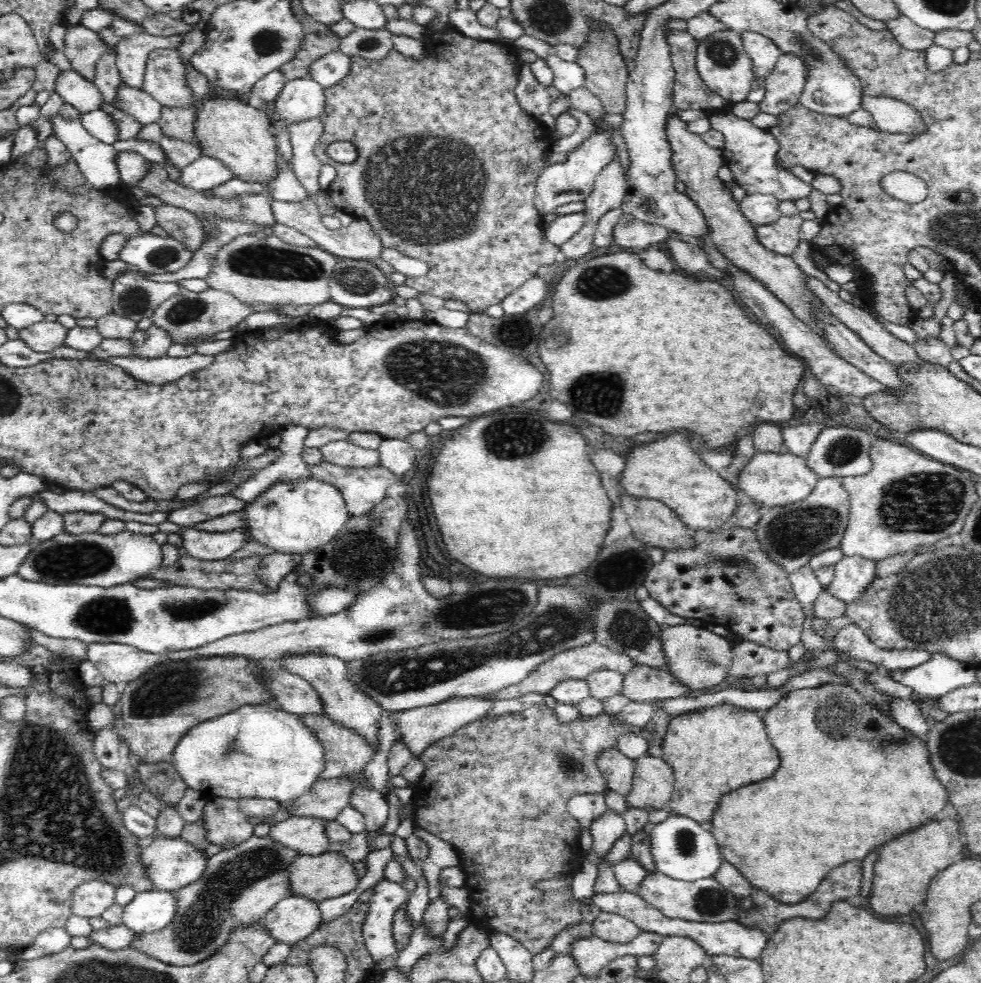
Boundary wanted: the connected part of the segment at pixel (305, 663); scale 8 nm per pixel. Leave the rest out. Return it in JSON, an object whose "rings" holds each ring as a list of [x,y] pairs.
{"rings":[[[302,653],[283,656],[277,660],[275,665],[288,670],[292,674],[300,675],[310,682],[318,691],[322,703],[324,703],[326,716],[344,725],[344,727],[354,730],[354,733],[362,735],[370,743],[370,747],[374,749],[375,754],[378,742],[377,728],[382,707],[352,681],[352,675],[350,675],[348,670],[348,661],[332,655]]]}

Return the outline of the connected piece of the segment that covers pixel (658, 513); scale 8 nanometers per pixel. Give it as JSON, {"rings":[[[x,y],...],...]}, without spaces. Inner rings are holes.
{"rings":[[[623,492],[620,502],[633,535],[644,544],[665,551],[690,548],[696,544],[694,537],[688,535],[688,527],[662,501],[636,498]]]}

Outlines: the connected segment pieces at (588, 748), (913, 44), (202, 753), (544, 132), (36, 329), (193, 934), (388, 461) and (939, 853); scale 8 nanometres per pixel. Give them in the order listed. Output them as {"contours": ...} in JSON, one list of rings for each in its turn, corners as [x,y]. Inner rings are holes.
{"contours":[[[[542,701],[531,706],[528,710],[520,712],[507,712],[503,715],[488,713],[485,717],[470,722],[470,724],[460,726],[454,734],[433,742],[421,754],[425,771],[418,784],[418,788],[414,789],[415,793],[411,802],[415,810],[412,819],[414,824],[416,827],[426,830],[426,832],[432,833],[443,841],[450,843],[459,856],[460,866],[465,871],[467,877],[464,886],[468,889],[468,892],[470,892],[471,898],[471,910],[468,916],[470,923],[482,928],[486,932],[506,933],[513,936],[515,940],[518,940],[518,942],[532,953],[532,956],[549,949],[552,940],[556,938],[555,934],[558,934],[567,926],[572,926],[583,921],[580,913],[581,905],[575,900],[571,884],[574,880],[574,874],[582,868],[586,851],[580,846],[582,828],[580,822],[570,817],[567,810],[568,800],[574,798],[576,794],[601,793],[606,790],[608,788],[606,779],[601,776],[596,762],[599,754],[602,754],[602,750],[616,747],[616,740],[618,740],[622,734],[628,734],[628,732],[638,732],[642,734],[641,729],[634,730],[630,725],[624,725],[624,723],[620,723],[620,721],[616,721],[614,718],[616,718],[616,715],[602,713],[597,717],[581,716],[576,720],[572,720],[572,722],[566,722],[566,724],[564,724],[554,715],[554,710]],[[554,878],[563,878],[563,880],[567,882],[566,886],[564,886],[562,890],[558,890],[558,892],[545,892],[545,890],[540,890],[535,886],[536,882],[554,880]]],[[[900,14],[898,18],[888,20],[886,26],[898,41],[898,44],[908,50],[926,50],[933,45],[936,32],[920,28],[907,16]]],[[[268,702],[242,705],[228,714],[193,726],[178,742],[171,763],[187,786],[200,790],[206,798],[270,798],[281,804],[306,795],[320,779],[326,759],[322,743],[310,732],[300,715],[282,711]]],[[[449,23],[438,32],[432,32],[428,28],[428,35],[424,36],[424,48],[426,56],[422,60],[406,58],[397,50],[390,50],[386,58],[380,62],[370,62],[365,58],[350,57],[350,72],[348,76],[332,86],[324,88],[326,106],[320,114],[320,120],[324,123],[324,133],[314,147],[314,154],[322,161],[322,164],[330,164],[336,169],[336,178],[330,183],[328,193],[338,211],[345,212],[355,218],[363,218],[377,233],[384,248],[393,248],[410,258],[422,260],[430,265],[428,274],[418,277],[407,277],[406,284],[415,288],[420,293],[432,294],[445,298],[466,302],[472,313],[482,313],[488,306],[498,304],[506,300],[511,292],[518,290],[522,284],[526,284],[532,276],[543,272],[545,267],[554,263],[556,250],[552,244],[543,237],[544,220],[538,214],[535,207],[535,184],[538,176],[544,172],[544,154],[550,151],[551,142],[555,135],[547,130],[540,119],[526,113],[516,98],[515,88],[518,84],[518,66],[522,64],[516,53],[516,48],[509,43],[502,44],[498,40],[486,41],[468,38],[466,35],[454,30]],[[434,140],[444,140],[450,148],[416,148],[416,146],[430,146]],[[336,141],[350,141],[356,145],[357,157],[350,164],[340,163],[328,156],[326,148]]],[[[42,320],[29,328],[21,329],[19,335],[35,352],[50,352],[54,348],[65,346],[68,331],[58,321]]],[[[252,836],[246,842],[232,849],[223,849],[208,859],[206,871],[197,882],[174,892],[176,895],[176,914],[174,920],[162,930],[145,935],[137,935],[130,948],[148,954],[150,958],[160,959],[166,964],[174,966],[190,966],[201,960],[214,956],[216,950],[226,946],[229,934],[238,925],[249,925],[262,920],[263,916],[283,898],[289,894],[291,875],[289,869],[299,853],[285,846],[282,842],[275,842],[270,836],[259,838]]],[[[382,439],[379,446],[381,466],[401,477],[414,467],[415,449],[405,440]]],[[[958,820],[929,821],[886,844],[880,850],[878,860],[874,864],[870,906],[886,916],[913,912],[914,906],[926,900],[930,880],[940,870],[956,862],[956,856],[960,854],[960,848],[964,843],[960,834],[962,834],[962,826],[958,824]]]]}

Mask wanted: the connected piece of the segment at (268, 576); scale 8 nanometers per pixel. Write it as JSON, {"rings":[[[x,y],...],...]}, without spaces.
{"rings":[[[275,552],[262,556],[258,566],[258,577],[266,583],[268,589],[275,591],[283,581],[284,576],[295,570],[301,563],[301,554],[282,554]]]}

